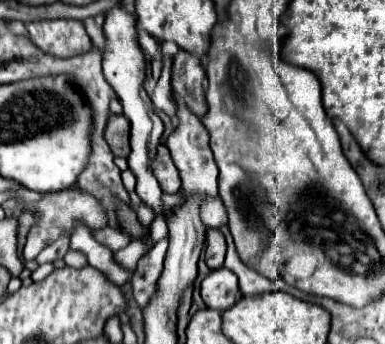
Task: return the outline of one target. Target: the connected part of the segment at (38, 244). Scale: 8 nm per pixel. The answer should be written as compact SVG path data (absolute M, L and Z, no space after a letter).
M66 189L60 193L48 193L46 199L42 199L40 203L24 203L24 209L30 209L38 215L38 225L34 225L28 233L28 241L24 245L24 259L36 259L36 255L52 241L56 241L60 237L62 231L72 233L72 221L80 219L84 221L90 229L100 229L106 225L106 213L100 207L100 203L92 197L92 195L82 195L76 189Z

